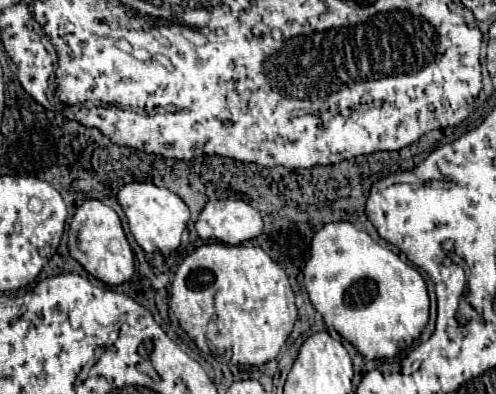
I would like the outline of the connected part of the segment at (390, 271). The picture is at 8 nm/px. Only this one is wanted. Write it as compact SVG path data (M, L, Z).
M351 222L325 224L313 236L311 256L305 264L303 276L309 300L323 316L325 324L333 326L345 340L349 340L365 360L393 358L405 348L411 348L429 320L429 296L423 276L389 248L379 246L367 232L357 230Z

